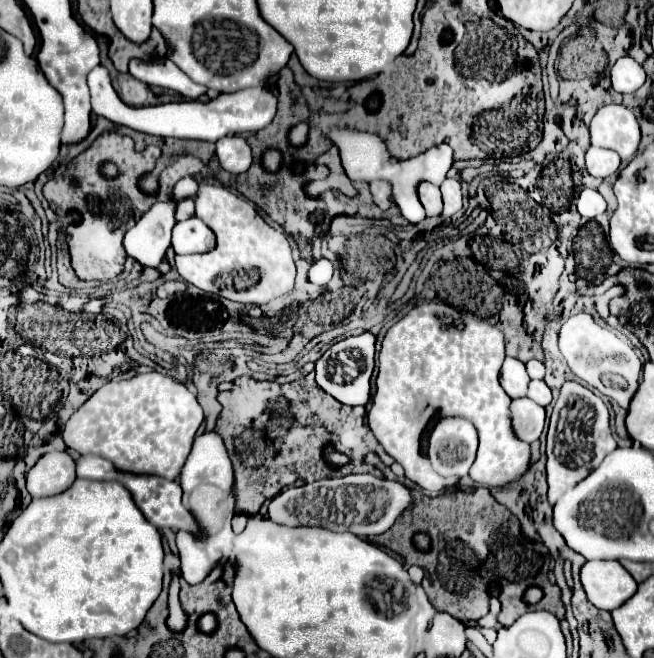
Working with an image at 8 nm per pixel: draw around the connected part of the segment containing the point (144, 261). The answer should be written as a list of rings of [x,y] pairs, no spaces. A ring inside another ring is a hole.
[[[175,201],[155,203],[127,233],[125,251],[143,267],[159,267],[171,243],[171,229],[175,225]]]

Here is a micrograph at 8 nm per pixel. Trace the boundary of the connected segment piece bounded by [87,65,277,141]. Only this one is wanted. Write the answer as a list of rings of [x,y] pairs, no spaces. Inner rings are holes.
[[[97,65],[89,75],[89,89],[91,89],[91,107],[93,113],[129,129],[159,135],[159,137],[179,137],[179,139],[199,139],[199,141],[217,141],[223,135],[245,133],[245,131],[259,131],[267,127],[275,113],[277,103],[273,93],[263,87],[249,87],[235,93],[221,93],[219,97],[201,103],[201,101],[175,101],[163,105],[149,105],[149,107],[129,107],[119,99],[115,89],[111,87],[111,79],[105,67]]]

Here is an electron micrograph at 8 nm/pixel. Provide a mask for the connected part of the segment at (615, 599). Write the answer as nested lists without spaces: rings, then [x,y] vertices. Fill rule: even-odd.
[[[587,561],[581,569],[581,583],[587,599],[605,611],[621,607],[637,591],[635,579],[619,561]]]

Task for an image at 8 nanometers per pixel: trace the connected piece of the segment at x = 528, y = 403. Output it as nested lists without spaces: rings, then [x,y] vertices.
[[[527,397],[515,399],[511,403],[511,419],[517,437],[521,437],[527,443],[533,443],[535,439],[539,439],[543,431],[545,409]]]

